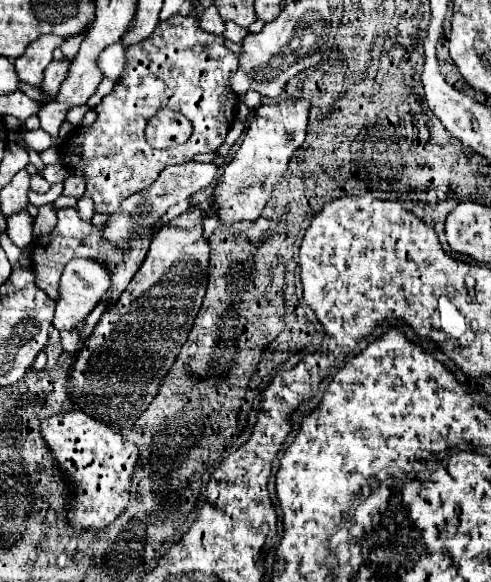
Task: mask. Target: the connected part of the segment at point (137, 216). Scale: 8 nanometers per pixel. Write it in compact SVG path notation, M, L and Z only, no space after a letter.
M185 162L185 164L179 164L179 166L169 166L165 168L159 178L143 192L137 192L133 196L129 196L127 200L123 200L121 208L117 212L113 212L105 224L105 230L103 234L107 236L109 242L121 246L121 248L127 248L129 240L131 240L131 234L143 226L151 226L155 222L161 222L165 224L165 212L183 202L183 200L189 200L197 190L201 188L207 188L217 176L217 166L211 164L211 162Z

